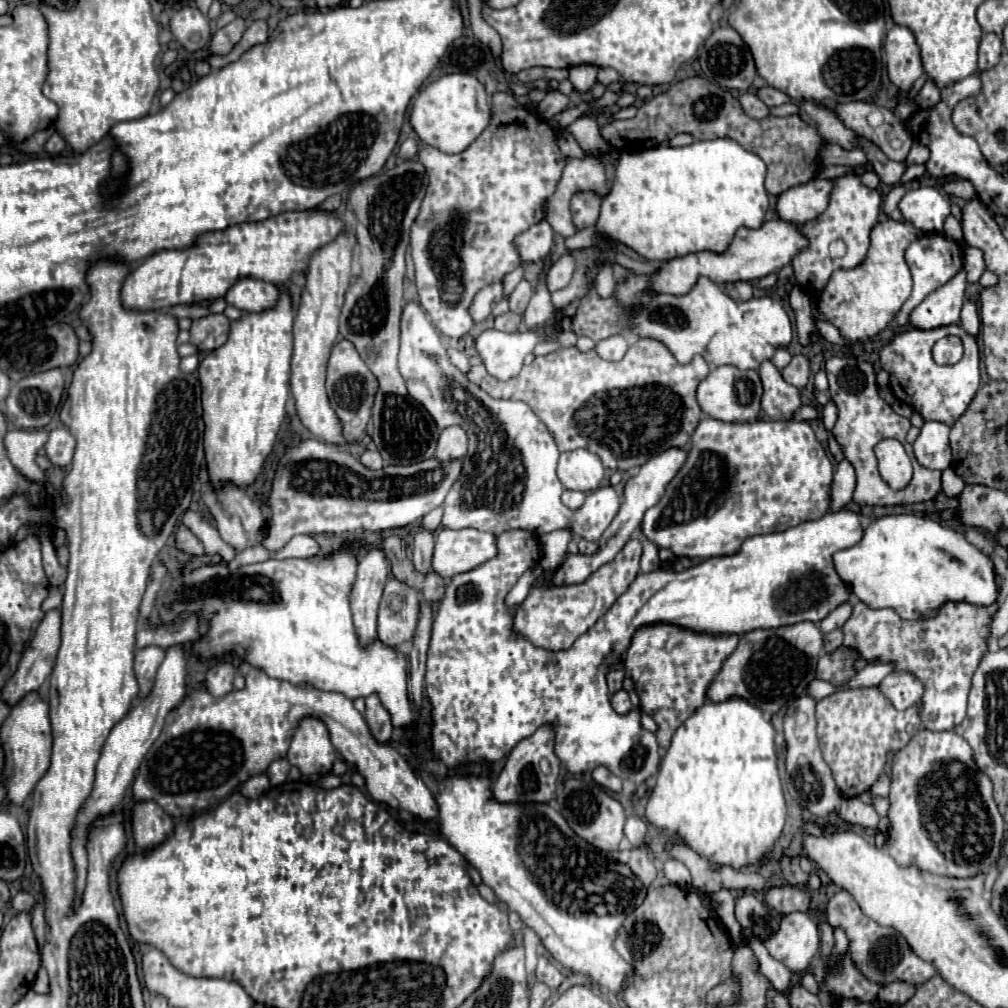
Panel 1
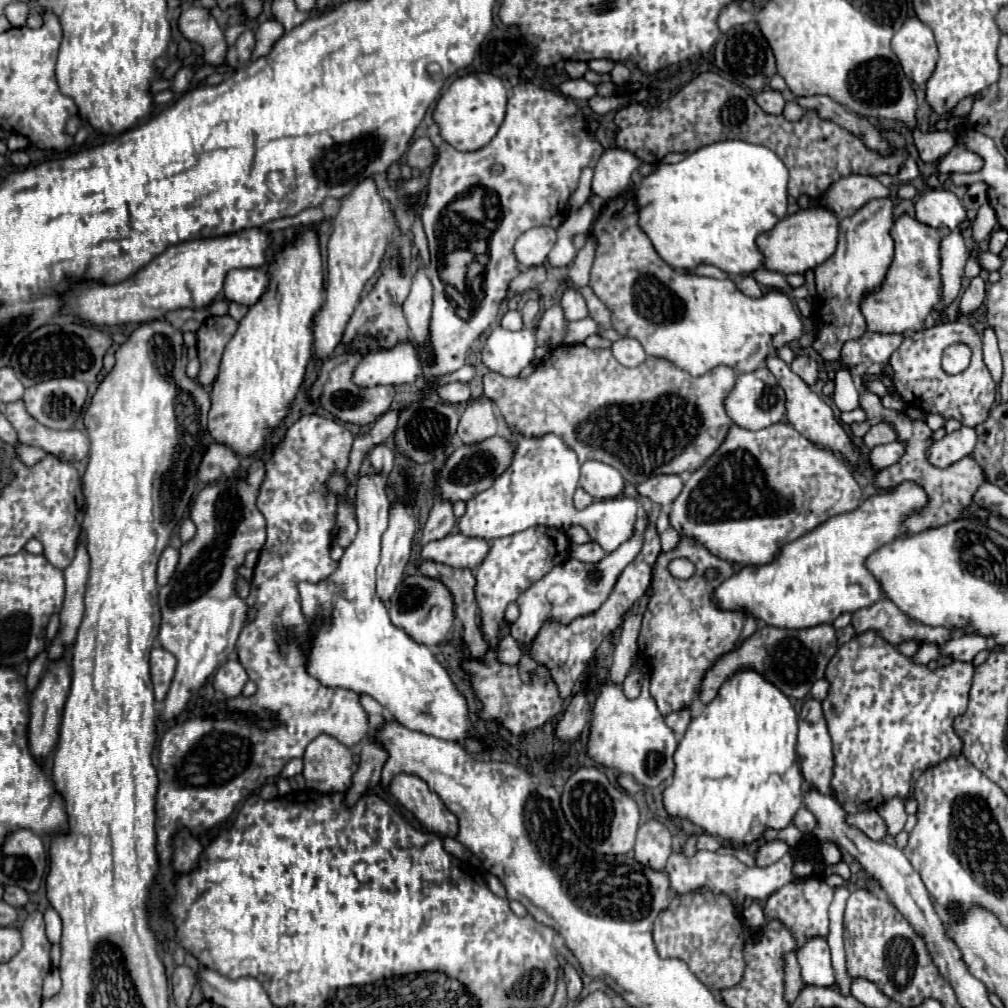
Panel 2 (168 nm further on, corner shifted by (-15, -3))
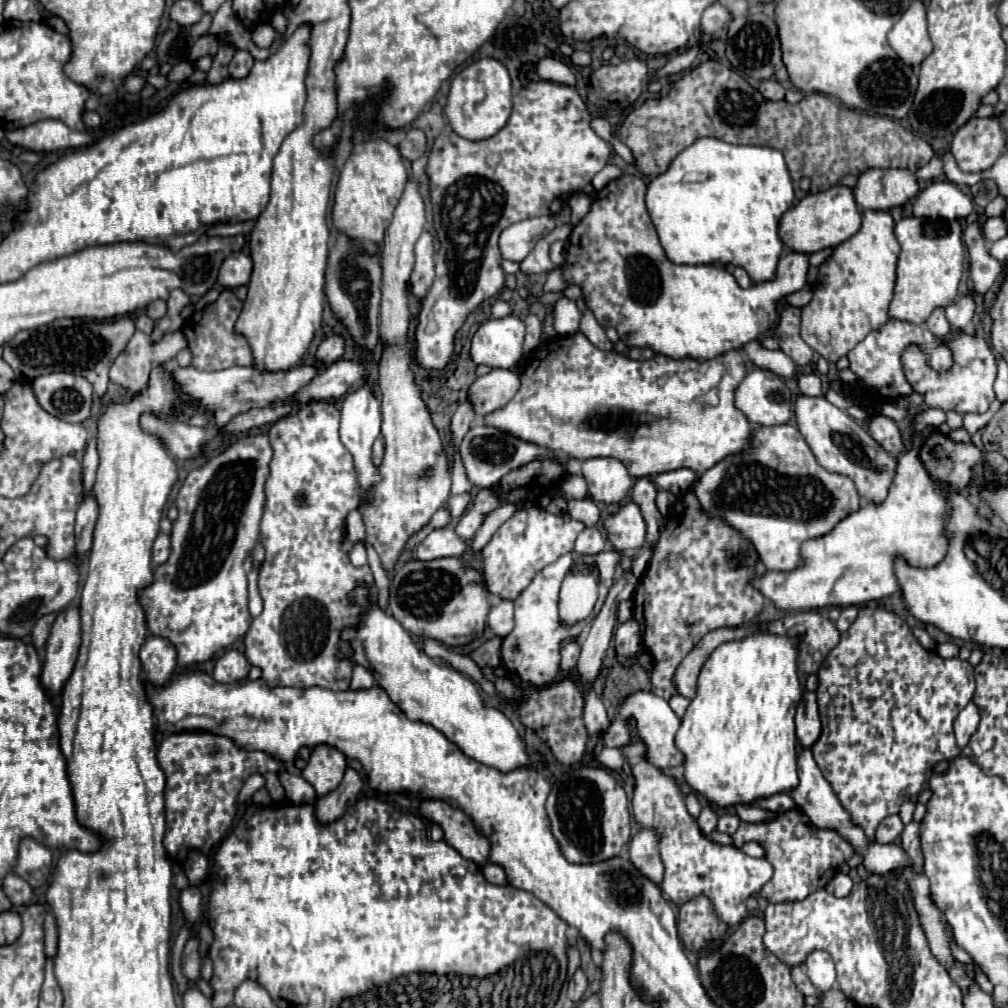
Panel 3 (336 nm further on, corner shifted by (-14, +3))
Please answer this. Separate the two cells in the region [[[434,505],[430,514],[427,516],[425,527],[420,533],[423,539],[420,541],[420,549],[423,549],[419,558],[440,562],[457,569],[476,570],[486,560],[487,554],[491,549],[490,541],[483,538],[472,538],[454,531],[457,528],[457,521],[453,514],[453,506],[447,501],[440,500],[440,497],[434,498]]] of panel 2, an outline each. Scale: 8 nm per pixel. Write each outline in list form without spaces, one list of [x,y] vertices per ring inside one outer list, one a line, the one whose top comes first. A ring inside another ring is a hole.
[[[438,496],[434,499],[434,505],[427,516],[425,527],[420,533],[420,537],[423,536],[423,539],[420,541],[421,545],[430,544],[436,540],[443,540],[457,528],[452,504],[440,500]]]
[[[454,531],[443,540],[420,546],[423,549],[419,558],[440,562],[457,569],[476,570],[486,560],[491,549],[490,541],[472,538]]]

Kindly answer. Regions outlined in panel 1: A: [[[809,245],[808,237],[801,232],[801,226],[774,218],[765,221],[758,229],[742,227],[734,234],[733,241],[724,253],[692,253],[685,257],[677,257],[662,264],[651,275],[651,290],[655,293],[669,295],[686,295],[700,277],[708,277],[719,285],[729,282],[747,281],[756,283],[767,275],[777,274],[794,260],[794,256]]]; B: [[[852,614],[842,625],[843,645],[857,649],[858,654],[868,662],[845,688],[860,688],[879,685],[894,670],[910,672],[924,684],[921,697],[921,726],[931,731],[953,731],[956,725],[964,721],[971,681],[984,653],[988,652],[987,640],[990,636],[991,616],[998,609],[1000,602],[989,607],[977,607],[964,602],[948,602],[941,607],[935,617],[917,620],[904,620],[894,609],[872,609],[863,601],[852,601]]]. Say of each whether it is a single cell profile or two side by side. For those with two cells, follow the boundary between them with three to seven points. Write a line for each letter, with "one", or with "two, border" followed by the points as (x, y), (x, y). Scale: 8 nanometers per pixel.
A: one
B: two, border (868, 662), (891, 661), (895, 665), (895, 669)

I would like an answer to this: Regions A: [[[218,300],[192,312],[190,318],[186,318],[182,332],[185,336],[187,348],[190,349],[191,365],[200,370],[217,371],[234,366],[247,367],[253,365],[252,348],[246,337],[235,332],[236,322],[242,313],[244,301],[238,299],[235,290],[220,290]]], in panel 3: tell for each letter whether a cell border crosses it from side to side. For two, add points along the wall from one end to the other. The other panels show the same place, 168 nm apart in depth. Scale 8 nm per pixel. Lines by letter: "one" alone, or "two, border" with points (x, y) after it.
A: one

